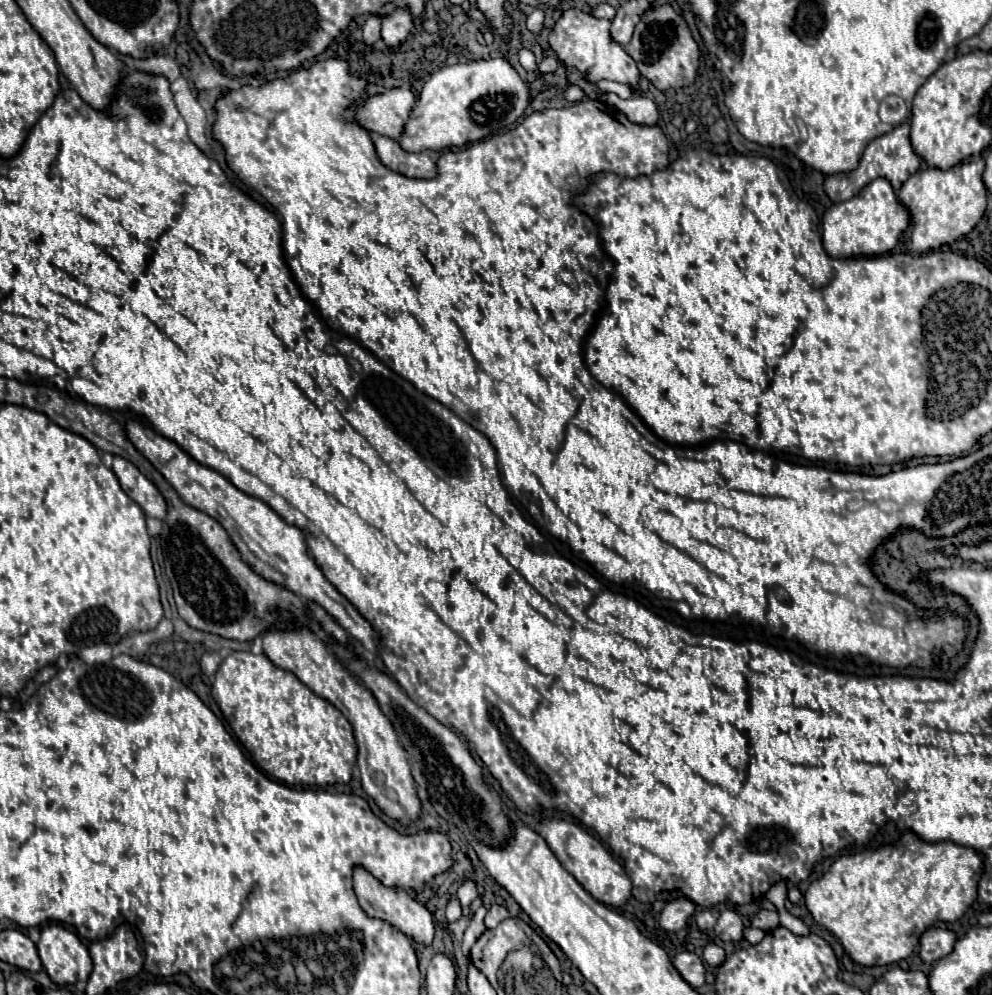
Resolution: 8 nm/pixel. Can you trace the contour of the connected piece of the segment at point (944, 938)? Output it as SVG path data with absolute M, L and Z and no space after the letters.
M927 929L921 937L921 959L925 963L931 961L939 961L945 955L949 955L953 951L953 945L957 941L957 933L955 931L947 931L947 929Z

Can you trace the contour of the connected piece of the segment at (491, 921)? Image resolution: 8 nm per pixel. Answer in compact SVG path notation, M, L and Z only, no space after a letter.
M489 905L487 915L485 915L485 927L493 929L493 927L497 927L507 917L509 917L509 911L503 905Z

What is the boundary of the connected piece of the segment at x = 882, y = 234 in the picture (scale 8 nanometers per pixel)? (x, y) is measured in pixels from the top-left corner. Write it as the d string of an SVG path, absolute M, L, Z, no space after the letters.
M875 179L871 181L869 185L865 185L861 189L859 195L855 195L853 199L849 201L843 201L843 203L835 203L831 205L825 215L823 215L823 231L821 231L821 237L823 237L823 247L825 251L829 253L829 257L833 259L847 259L847 257L869 257L869 255L885 255L889 253L899 237L903 235L903 231L907 229L909 225L909 213L907 209L897 201L897 195L893 193L889 181L885 179Z

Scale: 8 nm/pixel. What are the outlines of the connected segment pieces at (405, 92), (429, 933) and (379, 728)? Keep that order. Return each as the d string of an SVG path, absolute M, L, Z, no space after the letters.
M389 89L363 101L363 105L357 109L355 121L373 133L399 139L403 135L413 105L415 95L411 93L411 89Z
M355 867L353 869L353 887L355 887L355 895L359 899L359 905L363 907L365 913L369 913L371 917L379 917L379 919L389 921L399 931L409 935L413 941L419 941L419 943L425 943L425 945L429 945L433 941L433 933L435 933L433 915L409 891L405 891L401 887L387 887L387 885L383 885L377 877L373 877L363 867Z
M293 629L293 633L285 633L285 637L281 637L281 633L265 633L263 649L279 669L295 673L315 695L327 699L341 713L345 713L345 717L353 725L359 749L357 765L361 771L361 787L375 801L375 805L387 817L399 821L401 825L417 821L421 817L421 801L411 777L405 749L399 745L393 725L381 713L371 691L365 689L343 663L333 663L333 657L329 657L329 649L325 649L325 643L319 637L313 637L313 633L297 633L297 629Z

